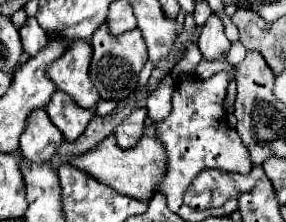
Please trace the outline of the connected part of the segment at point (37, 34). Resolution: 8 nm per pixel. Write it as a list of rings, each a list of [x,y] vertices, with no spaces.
[[[29,17],[23,23],[23,27],[19,29],[19,35],[21,35],[23,49],[31,55],[37,55],[47,45],[47,33],[41,29],[41,25],[37,23],[35,17]]]

